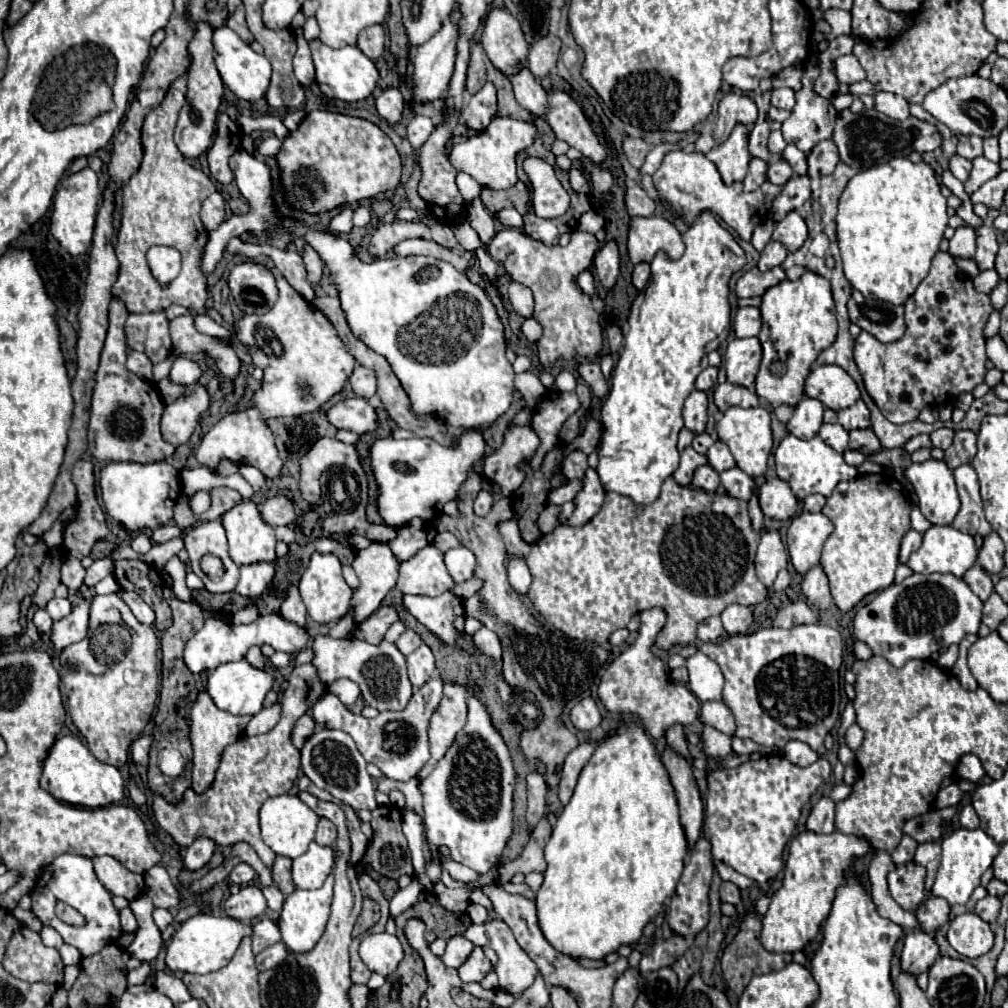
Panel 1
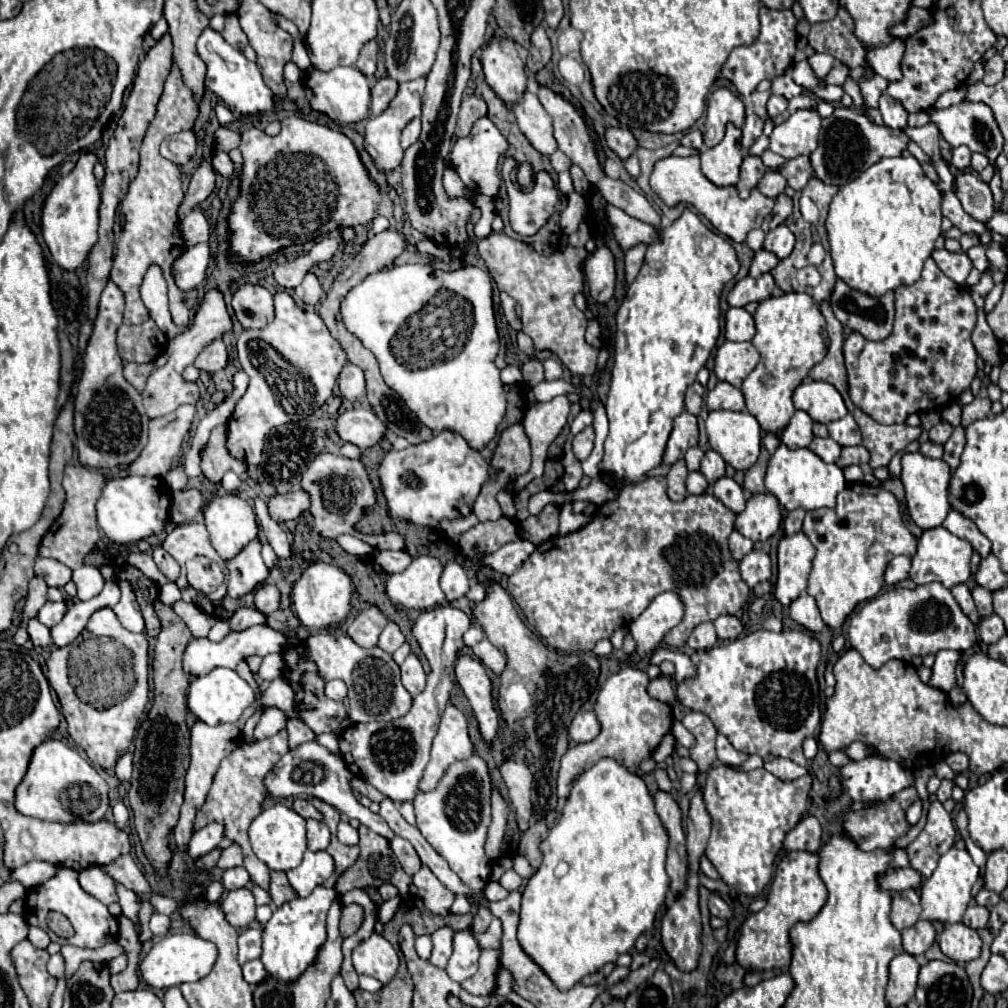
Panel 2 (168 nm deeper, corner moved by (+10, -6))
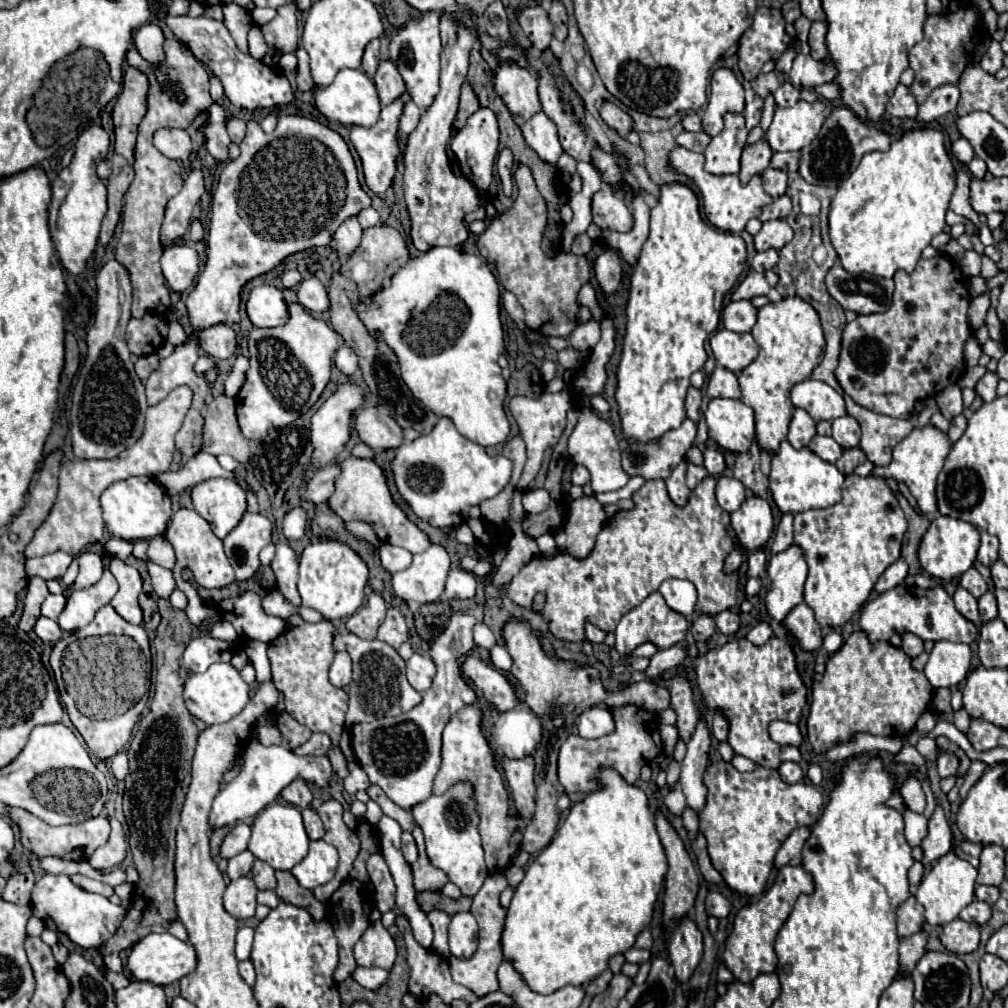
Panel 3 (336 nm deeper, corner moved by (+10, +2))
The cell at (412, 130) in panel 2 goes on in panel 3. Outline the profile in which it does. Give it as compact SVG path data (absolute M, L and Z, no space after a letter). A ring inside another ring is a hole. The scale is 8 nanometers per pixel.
M413 102L405 104L403 114L401 114L401 122L399 122L401 132L403 132L405 136L409 136L409 134L415 130L415 126L419 124L419 118L421 118L421 110L419 110Z

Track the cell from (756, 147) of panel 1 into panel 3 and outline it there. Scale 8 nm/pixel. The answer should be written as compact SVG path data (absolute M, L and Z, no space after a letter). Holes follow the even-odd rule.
M757 94L751 96L751 98L747 98L745 110L743 110L743 116L745 116L745 120L747 120L747 130L759 126L761 112L763 112L763 98L759 98Z

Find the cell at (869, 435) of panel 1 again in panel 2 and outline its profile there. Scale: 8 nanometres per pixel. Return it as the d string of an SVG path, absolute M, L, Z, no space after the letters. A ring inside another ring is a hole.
M847 446L847 448L843 448L841 458L837 460L837 466L845 468L845 466L851 466L851 464L867 466L869 464L869 452L867 452L867 448L863 448L863 446Z

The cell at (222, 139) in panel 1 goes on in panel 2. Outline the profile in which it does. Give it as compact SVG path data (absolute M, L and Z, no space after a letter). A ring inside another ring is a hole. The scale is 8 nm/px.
M203 160L203 164L197 168L197 172L191 176L187 194L183 196L183 202L179 206L179 220L183 220L183 214L189 214L191 210L195 210L197 204L201 204L215 188L215 174L213 174L213 166L209 162Z

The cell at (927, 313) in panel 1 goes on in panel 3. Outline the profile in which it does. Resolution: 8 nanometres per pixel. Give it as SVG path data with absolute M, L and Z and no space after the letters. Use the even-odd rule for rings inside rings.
M945 256L919 260L917 268L911 274L899 270L893 280L895 294L893 304L887 312L857 316L845 326L835 378L859 406L893 418L911 418L915 402L925 402L927 398L933 398L943 388L955 384L965 372L963 350L967 340L971 338L971 324L967 320L969 292L965 288L961 268Z

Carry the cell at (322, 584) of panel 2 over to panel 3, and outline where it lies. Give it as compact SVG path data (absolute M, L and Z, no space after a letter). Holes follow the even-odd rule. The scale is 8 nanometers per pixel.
M319 540L309 544L299 560L299 594L301 606L313 608L323 614L327 620L337 620L351 616L363 602L363 590L367 584L367 566L365 562L345 544L333 540Z

